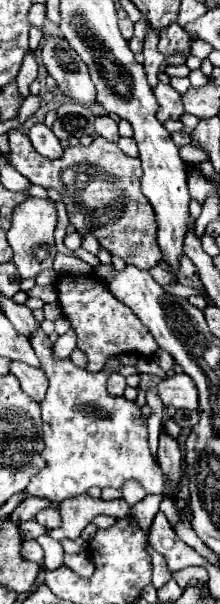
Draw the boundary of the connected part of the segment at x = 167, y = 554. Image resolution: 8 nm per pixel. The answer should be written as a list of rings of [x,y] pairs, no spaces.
[[[158,512],[154,516],[148,536],[150,536],[148,538],[150,546],[166,558],[170,572],[182,570],[186,566],[200,566],[202,564],[202,556],[196,554],[188,544],[184,544],[176,536],[172,524],[168,522],[168,518],[162,512]]]

